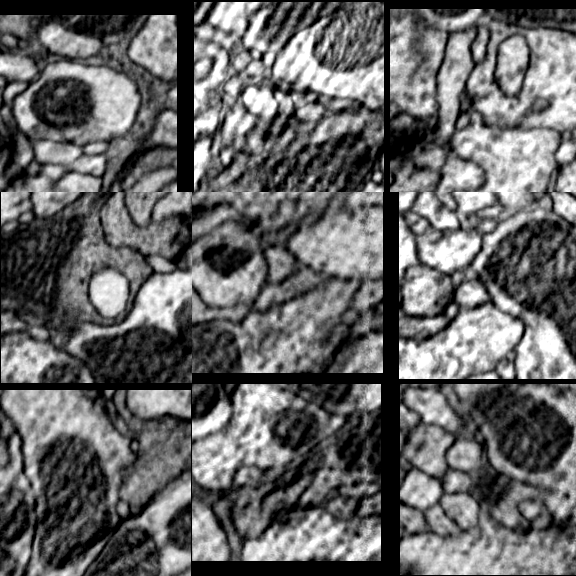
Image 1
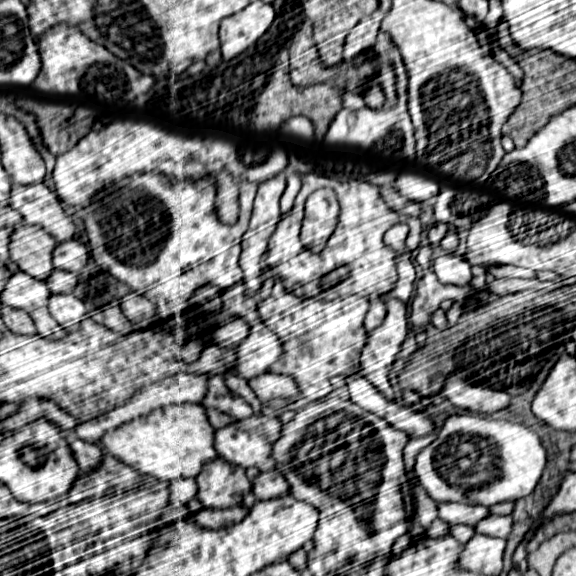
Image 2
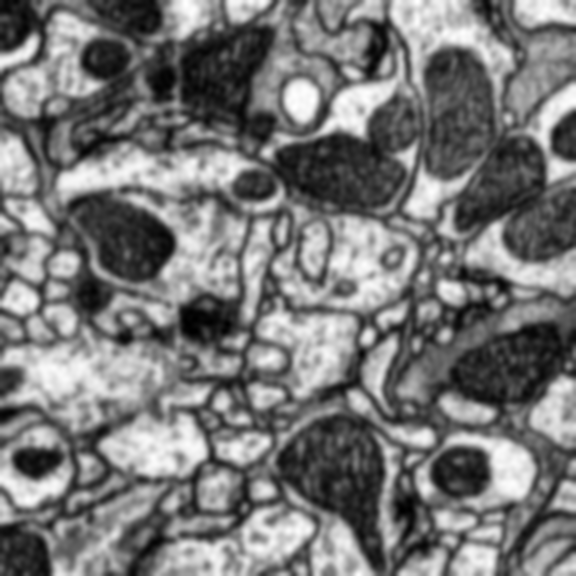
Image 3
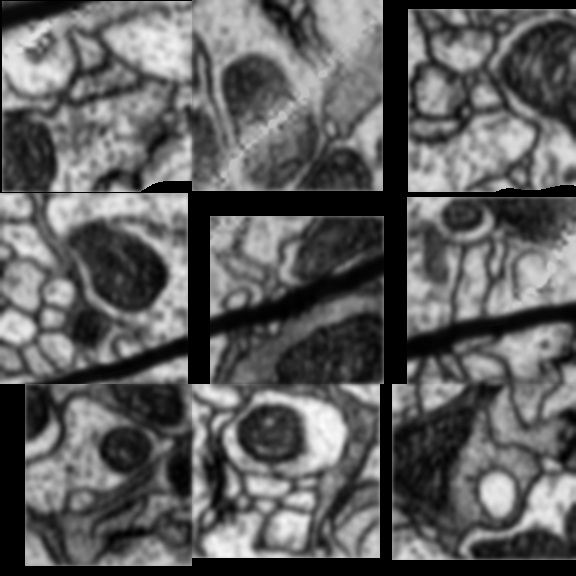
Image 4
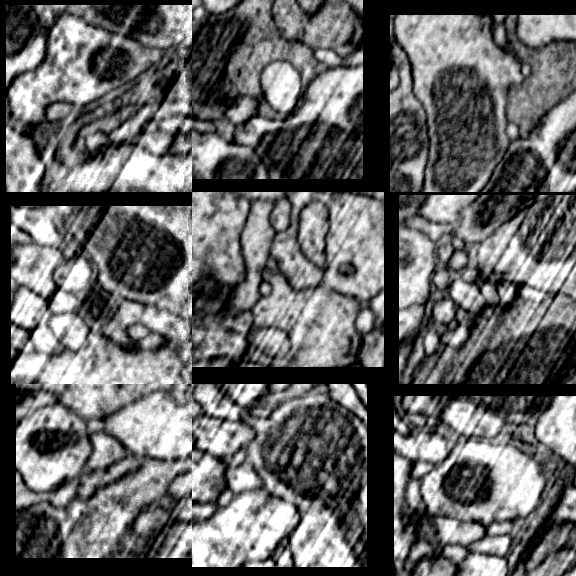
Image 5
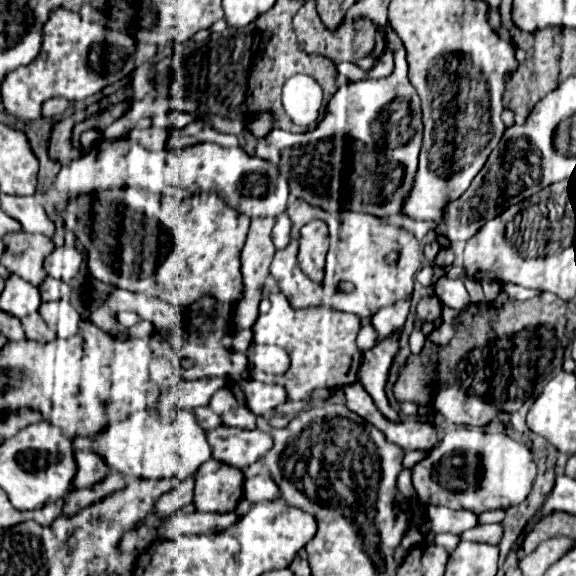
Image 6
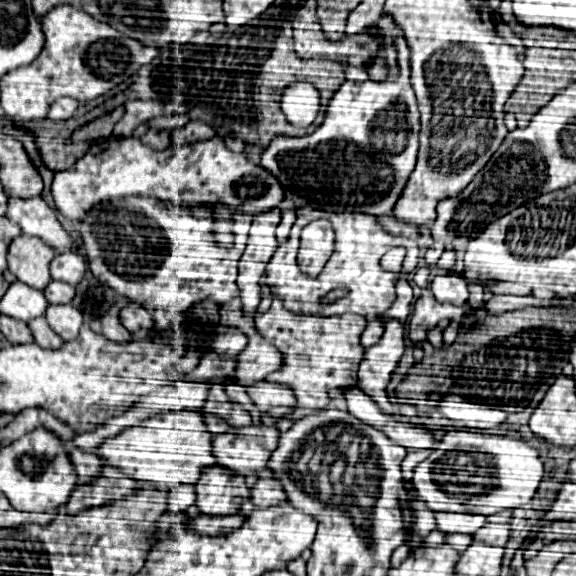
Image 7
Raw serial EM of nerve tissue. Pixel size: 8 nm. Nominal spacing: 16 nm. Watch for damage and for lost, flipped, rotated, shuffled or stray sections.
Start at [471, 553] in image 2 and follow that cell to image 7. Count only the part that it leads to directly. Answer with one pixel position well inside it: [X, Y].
[481, 563]

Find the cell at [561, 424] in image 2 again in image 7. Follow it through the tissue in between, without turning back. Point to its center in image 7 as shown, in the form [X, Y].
[561, 419]

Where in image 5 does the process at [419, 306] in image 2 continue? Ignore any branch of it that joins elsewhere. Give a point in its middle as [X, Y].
[445, 312]

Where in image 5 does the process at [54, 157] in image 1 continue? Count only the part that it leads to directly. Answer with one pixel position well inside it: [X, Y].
[451, 532]

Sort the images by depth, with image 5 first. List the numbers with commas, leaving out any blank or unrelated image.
5, 6, 3, 1, 4, 7, 2

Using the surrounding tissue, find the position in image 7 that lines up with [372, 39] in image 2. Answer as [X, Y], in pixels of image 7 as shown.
[375, 18]

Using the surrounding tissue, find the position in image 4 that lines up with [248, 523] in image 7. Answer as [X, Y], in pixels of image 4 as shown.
[467, 128]

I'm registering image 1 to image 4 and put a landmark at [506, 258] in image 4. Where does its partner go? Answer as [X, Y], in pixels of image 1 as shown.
[490, 42]

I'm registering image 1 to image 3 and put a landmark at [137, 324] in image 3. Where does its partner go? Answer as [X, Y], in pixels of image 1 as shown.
[536, 514]

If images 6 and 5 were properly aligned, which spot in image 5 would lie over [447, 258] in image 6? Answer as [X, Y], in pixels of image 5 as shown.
[462, 261]

